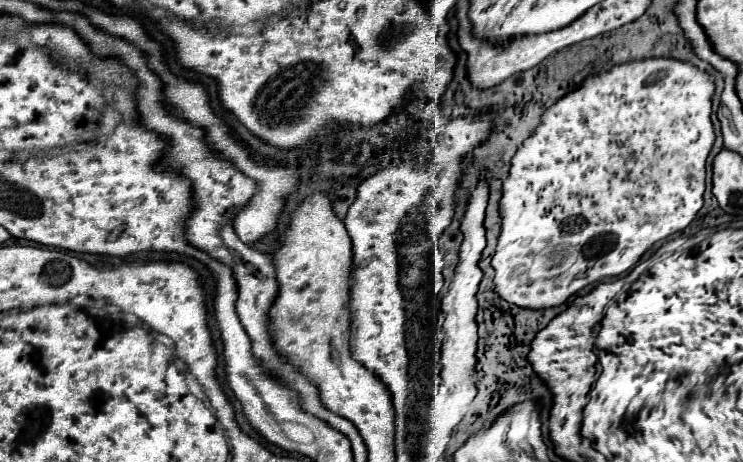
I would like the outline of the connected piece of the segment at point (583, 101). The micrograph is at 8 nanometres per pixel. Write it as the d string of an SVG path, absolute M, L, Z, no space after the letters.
M643 58L643 60L631 60L623 64L615 64L609 70L603 70L599 74L587 76L581 86L561 96L553 106L549 106L541 114L539 126L531 132L529 138L517 148L517 152L511 158L511 170L507 180L503 182L503 196L501 196L501 234L493 256L493 268L495 268L495 294L499 294L501 300L515 304L519 308L529 310L545 310L561 306L569 296L577 294L577 284L595 284L603 278L621 276L623 272L631 270L641 256L653 248L657 242L669 238L675 232L681 232L689 226L689 222L697 216L697 212L703 206L703 192L705 192L705 162L715 142L713 122L711 122L711 98L715 94L715 80L709 72L699 70L693 62L679 60L679 58Z

